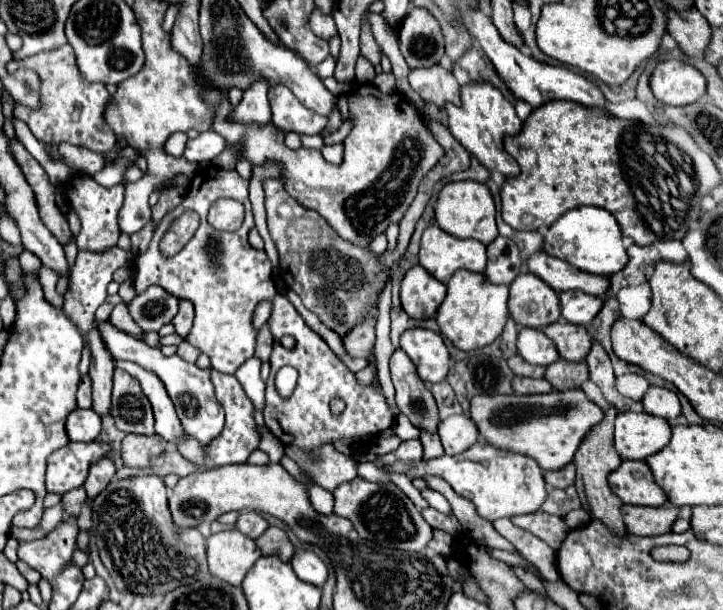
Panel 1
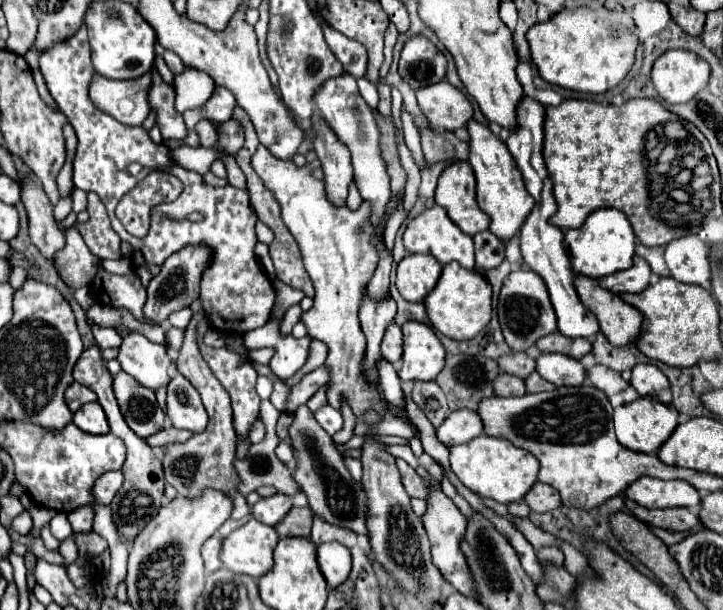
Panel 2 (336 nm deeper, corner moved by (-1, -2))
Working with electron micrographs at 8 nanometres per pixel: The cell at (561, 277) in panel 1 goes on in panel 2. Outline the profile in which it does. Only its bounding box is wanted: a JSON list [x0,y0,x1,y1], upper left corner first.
[600,258,652,294]

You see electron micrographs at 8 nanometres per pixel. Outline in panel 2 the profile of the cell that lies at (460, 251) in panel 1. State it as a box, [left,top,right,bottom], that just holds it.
[402,206,474,268]

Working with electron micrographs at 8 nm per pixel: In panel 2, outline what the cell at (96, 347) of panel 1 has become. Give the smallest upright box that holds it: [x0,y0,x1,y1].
[20,174,64,260]

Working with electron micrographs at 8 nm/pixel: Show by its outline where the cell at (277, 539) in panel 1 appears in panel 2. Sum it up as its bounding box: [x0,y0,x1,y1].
[276,506,312,538]

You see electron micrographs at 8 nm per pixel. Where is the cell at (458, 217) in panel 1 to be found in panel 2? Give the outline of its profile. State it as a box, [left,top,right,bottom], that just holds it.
[436,162,490,236]

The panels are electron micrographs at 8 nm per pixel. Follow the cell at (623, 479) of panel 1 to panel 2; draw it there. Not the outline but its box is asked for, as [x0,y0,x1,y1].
[626,476,700,510]

